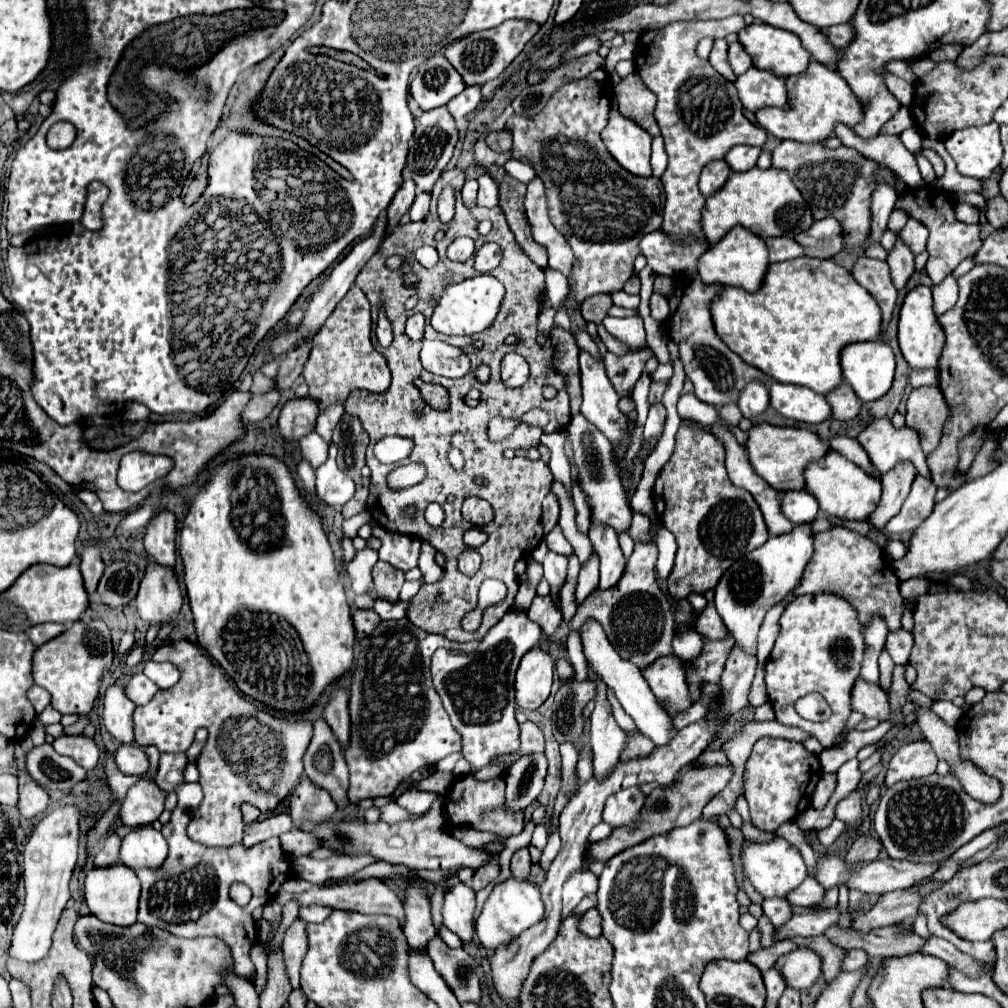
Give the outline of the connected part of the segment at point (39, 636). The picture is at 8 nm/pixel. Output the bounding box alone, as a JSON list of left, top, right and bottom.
[26,623,68,645]

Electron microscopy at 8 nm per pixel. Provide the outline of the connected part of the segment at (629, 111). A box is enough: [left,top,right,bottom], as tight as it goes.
[614,73,660,137]

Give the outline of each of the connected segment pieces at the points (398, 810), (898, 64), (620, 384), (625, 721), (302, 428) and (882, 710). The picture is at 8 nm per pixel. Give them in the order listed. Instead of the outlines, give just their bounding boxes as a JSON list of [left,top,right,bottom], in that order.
[[380,803,416,825],[886,59,916,83],[604,349,652,397],[607,688,638,735],[278,397,320,441],[852,677,902,723]]

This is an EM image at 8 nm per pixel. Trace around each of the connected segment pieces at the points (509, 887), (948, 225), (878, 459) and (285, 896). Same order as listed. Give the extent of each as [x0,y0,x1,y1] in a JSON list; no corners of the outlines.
[[476,879,544,949],[896,187,982,285],[858,419,930,477],[275,876,404,923]]

